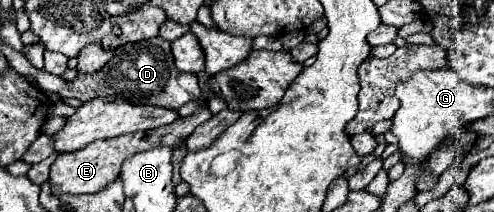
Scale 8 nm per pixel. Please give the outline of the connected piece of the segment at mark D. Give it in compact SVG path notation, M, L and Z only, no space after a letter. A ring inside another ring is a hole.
M160 36L150 40L140 40L136 44L124 44L114 50L112 60L100 68L94 74L82 74L78 72L74 80L66 82L62 90L58 90L60 98L78 98L82 102L88 102L96 96L108 98L108 100L126 100L130 104L150 104L160 108L180 108L190 100L200 98L200 86L198 78L194 74L178 72L174 66L174 56L170 52L170 42L162 40Z

